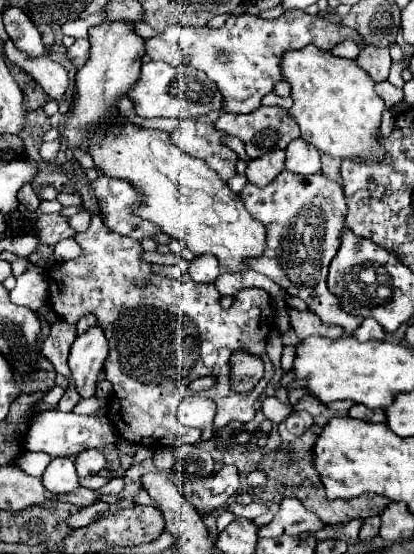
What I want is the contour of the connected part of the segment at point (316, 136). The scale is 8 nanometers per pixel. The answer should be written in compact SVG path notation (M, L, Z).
M303 47L283 55L281 73L293 89L293 107L289 115L297 121L301 137L307 143L335 159L381 161L385 157L379 133L385 105L375 93L367 71L357 67L353 59L333 57L317 47Z

